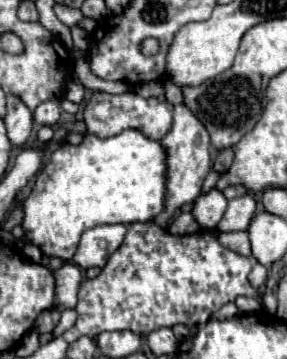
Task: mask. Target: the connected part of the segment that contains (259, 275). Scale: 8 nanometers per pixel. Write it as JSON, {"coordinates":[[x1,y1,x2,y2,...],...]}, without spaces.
{"coordinates":[[256,264,256,266,252,268,252,272,250,272,248,280,252,282,252,286,256,286,256,288,262,288,262,286,264,286,264,282,266,282,266,276,268,276,266,268,264,268,262,264]]}

